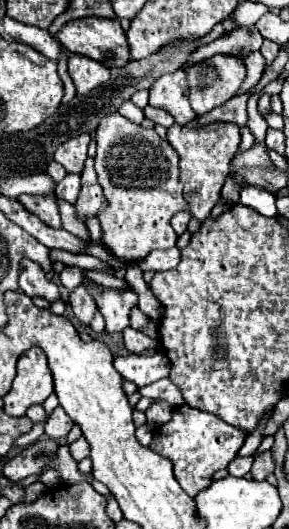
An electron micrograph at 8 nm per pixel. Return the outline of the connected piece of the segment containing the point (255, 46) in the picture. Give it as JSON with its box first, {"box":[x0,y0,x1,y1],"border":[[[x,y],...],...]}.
{"box":[182,26,262,70],"border":[[[246,26],[246,28],[236,28],[234,32],[220,36],[218,40],[214,40],[212,44],[200,46],[196,52],[190,54],[190,60],[182,66],[182,70],[186,70],[186,66],[204,62],[206,58],[212,58],[214,54],[234,54],[234,56],[246,56],[248,52],[260,50],[262,46],[262,36],[258,32],[256,26]]]}

